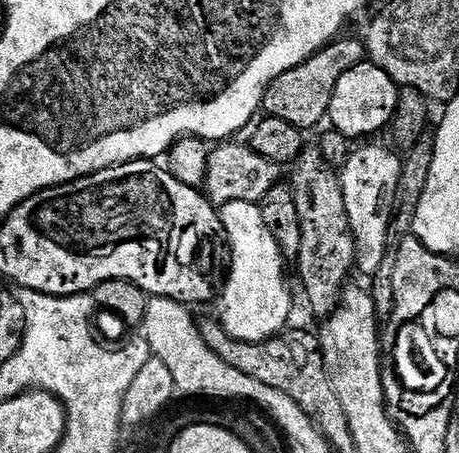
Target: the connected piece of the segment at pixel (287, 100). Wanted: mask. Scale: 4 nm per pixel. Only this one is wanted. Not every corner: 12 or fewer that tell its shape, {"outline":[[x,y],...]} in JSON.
{"outline":[[362,39],[332,40],[278,76],[262,111],[304,130],[324,123]]}

